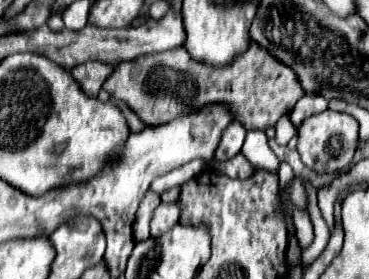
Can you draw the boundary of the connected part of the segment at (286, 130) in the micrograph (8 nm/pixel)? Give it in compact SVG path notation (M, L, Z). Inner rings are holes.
M282 116L280 120L276 123L275 127L275 140L280 146L286 146L288 140L296 134L292 122L288 120L288 116Z

